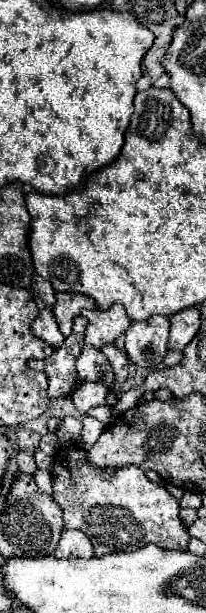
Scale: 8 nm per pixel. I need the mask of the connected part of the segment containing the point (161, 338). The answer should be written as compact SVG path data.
M156 315L144 321L134 321L126 331L126 353L132 363L142 367L158 367L168 351L170 321Z

